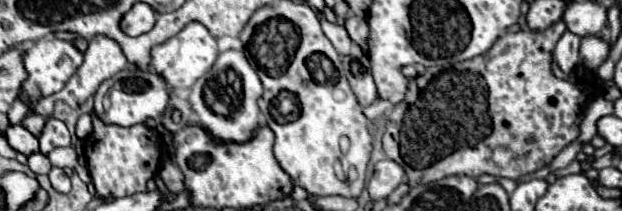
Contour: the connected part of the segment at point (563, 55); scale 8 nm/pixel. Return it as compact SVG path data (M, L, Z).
M565 31L555 45L553 57L559 63L559 67L569 75L573 75L579 65L579 45L581 45L581 37L573 35L571 31Z

